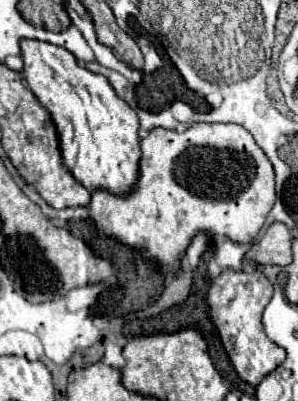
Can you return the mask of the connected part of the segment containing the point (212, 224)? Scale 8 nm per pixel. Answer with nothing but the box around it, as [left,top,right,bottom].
[88,123,276,273]

